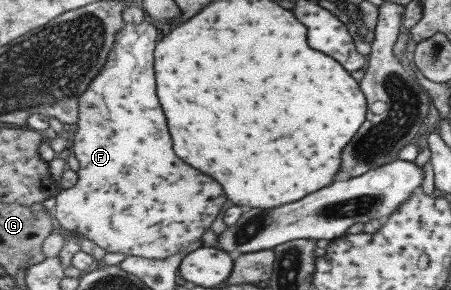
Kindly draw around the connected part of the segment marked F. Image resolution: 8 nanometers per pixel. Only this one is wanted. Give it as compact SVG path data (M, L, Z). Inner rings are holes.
M126 22L122 33L117 36L114 51L102 73L80 99L78 130L73 140L74 156L80 164L78 183L71 189L60 191L51 207L57 224L63 228L88 237L108 252L147 259L167 259L179 251L187 251L191 243L199 243L227 203L223 187L215 183L213 177L199 175L197 169L179 159L173 151L173 139L169 135L167 117L159 103L155 83L157 39L159 31L154 22Z

